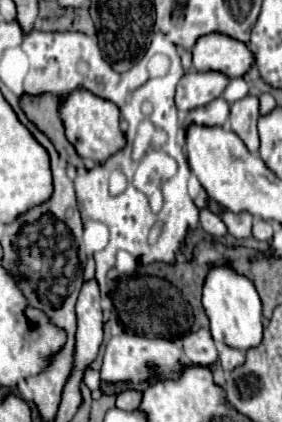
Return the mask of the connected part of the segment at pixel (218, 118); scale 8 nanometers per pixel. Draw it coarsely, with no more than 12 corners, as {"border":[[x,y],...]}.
{"border":[[215,98],[191,110],[183,120],[189,126],[225,126],[229,104]]}

